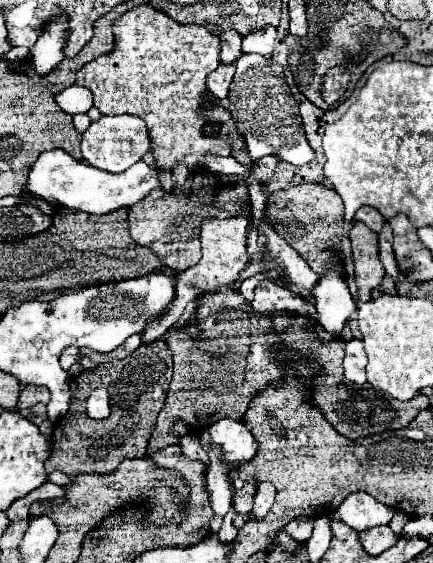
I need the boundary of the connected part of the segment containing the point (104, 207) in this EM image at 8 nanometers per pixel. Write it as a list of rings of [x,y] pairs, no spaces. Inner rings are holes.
[[[52,149],[52,151],[44,151],[30,167],[30,179],[26,191],[54,205],[64,205],[76,211],[102,215],[116,211],[118,207],[132,207],[134,203],[144,199],[152,189],[158,187],[162,187],[160,171],[146,165],[144,161],[134,163],[124,173],[106,173],[84,161],[74,159],[62,149]]]

